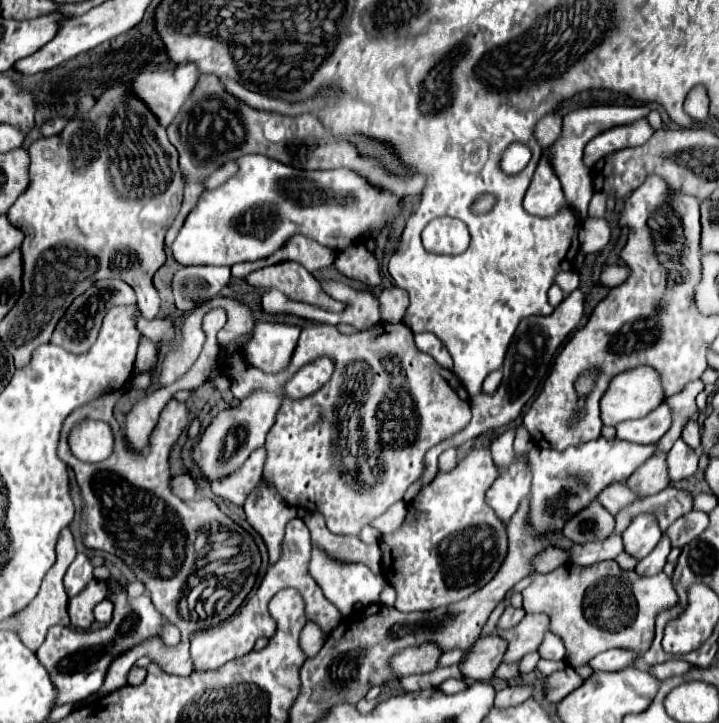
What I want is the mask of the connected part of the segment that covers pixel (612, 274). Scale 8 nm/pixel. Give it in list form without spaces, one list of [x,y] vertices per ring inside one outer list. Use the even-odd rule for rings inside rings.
[[[608,266],[608,268],[602,272],[600,282],[602,282],[604,286],[614,288],[614,286],[624,284],[624,282],[628,280],[628,274],[630,274],[630,270],[628,270],[626,266]]]

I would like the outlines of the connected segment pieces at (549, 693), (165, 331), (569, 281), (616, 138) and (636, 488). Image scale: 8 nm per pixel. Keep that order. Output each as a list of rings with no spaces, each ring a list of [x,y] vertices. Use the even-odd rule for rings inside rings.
[[[566,666],[564,670],[558,670],[546,678],[546,686],[544,686],[546,698],[556,704],[562,698],[566,698],[572,690],[576,690],[582,682],[584,680],[580,678],[580,674],[572,666]]]
[[[136,314],[136,328],[150,338],[152,342],[168,342],[174,338],[174,324],[170,320],[146,320],[144,316]]]
[[[560,272],[554,280],[554,284],[558,284],[562,288],[562,292],[568,296],[570,292],[574,292],[578,288],[578,272]]]
[[[647,118],[610,128],[606,132],[598,134],[596,138],[592,138],[592,142],[588,142],[588,146],[584,148],[584,164],[588,168],[592,168],[594,162],[598,162],[600,158],[604,158],[612,152],[628,148],[628,146],[640,146],[652,136],[652,132],[654,132],[654,128],[650,126]]]
[[[654,454],[644,466],[640,466],[628,480],[626,486],[638,496],[648,498],[656,494],[658,490],[664,490],[668,486],[668,474],[666,474],[666,454]]]

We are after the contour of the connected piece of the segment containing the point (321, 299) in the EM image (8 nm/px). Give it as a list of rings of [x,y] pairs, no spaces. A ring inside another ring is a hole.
[[[280,262],[280,264],[268,266],[268,268],[256,270],[256,272],[248,274],[246,280],[252,286],[278,288],[292,300],[314,304],[324,310],[332,310],[332,312],[344,310],[344,304],[340,304],[334,298],[330,298],[328,294],[324,294],[320,290],[318,280],[298,262]]]

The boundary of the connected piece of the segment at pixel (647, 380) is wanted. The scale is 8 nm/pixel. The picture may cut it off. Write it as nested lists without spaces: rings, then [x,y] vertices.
[[[638,366],[632,370],[626,370],[610,380],[610,386],[606,394],[600,400],[600,410],[602,410],[602,422],[606,426],[616,426],[624,420],[634,420],[634,418],[644,418],[656,406],[660,406],[666,400],[664,386],[660,382],[658,370],[652,370],[650,366]]]

